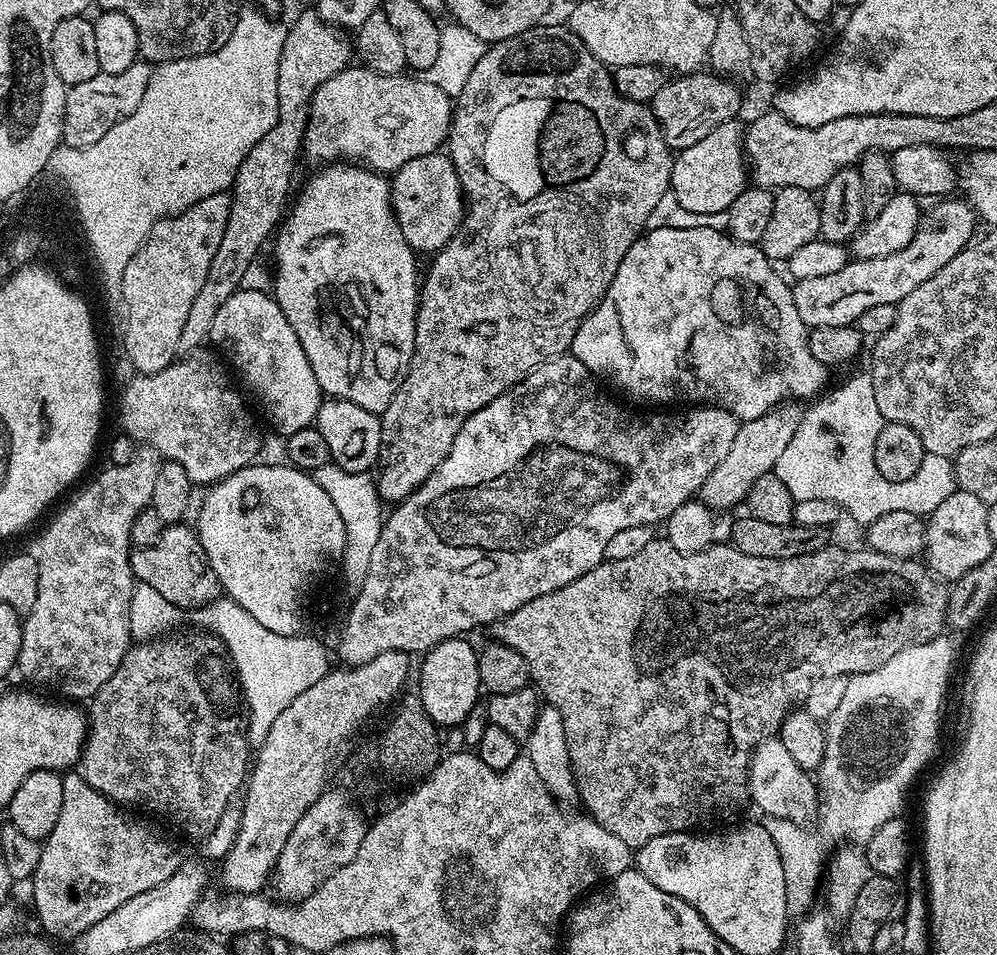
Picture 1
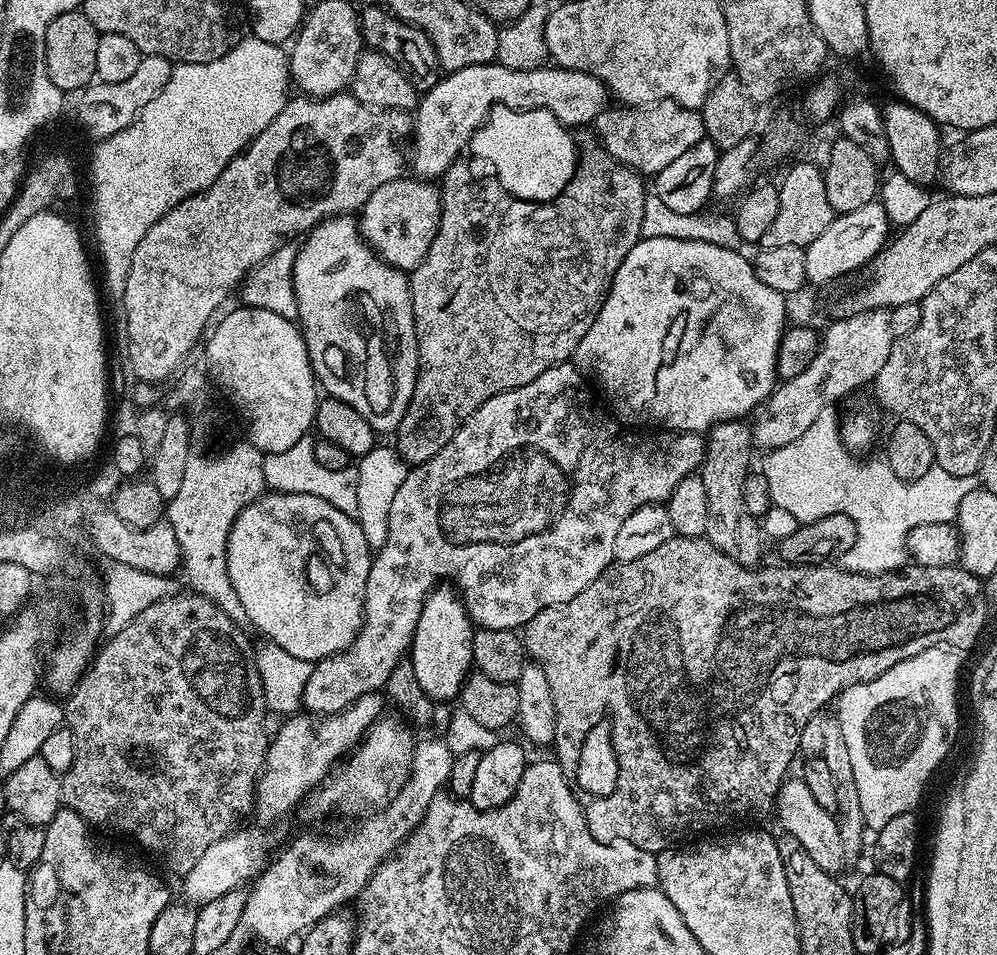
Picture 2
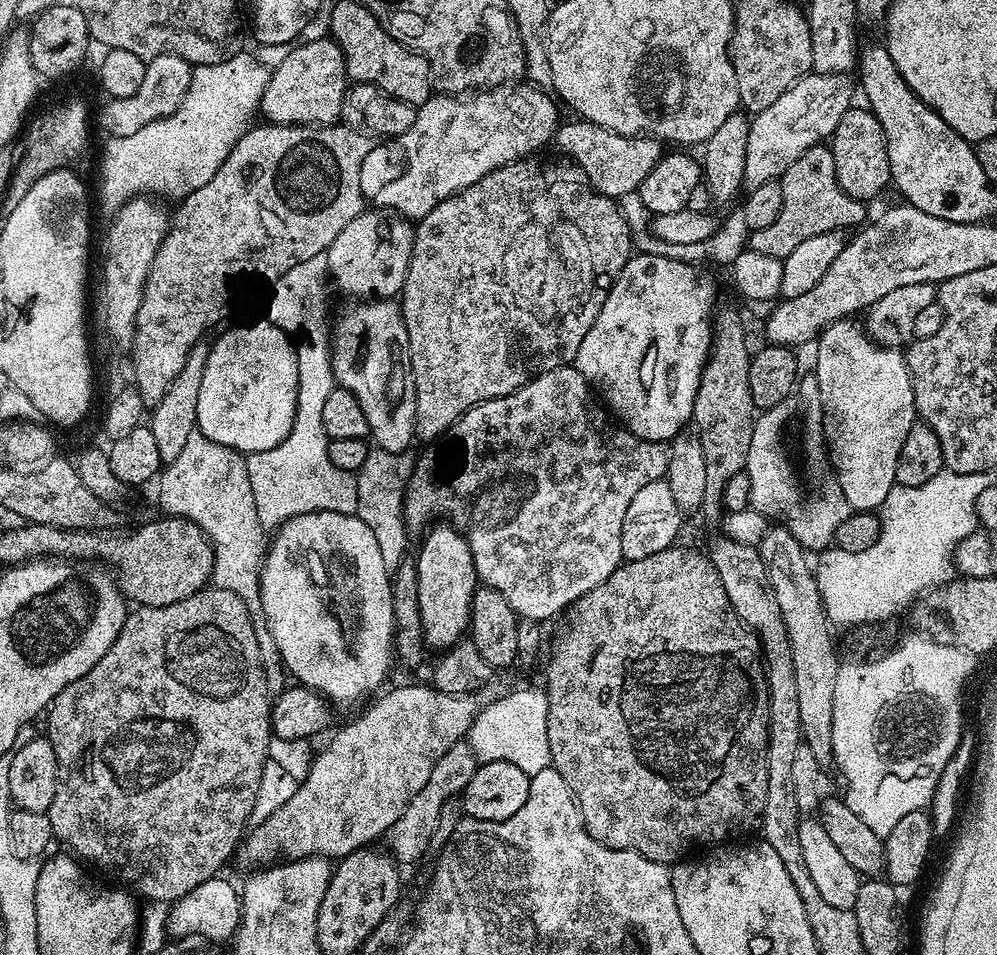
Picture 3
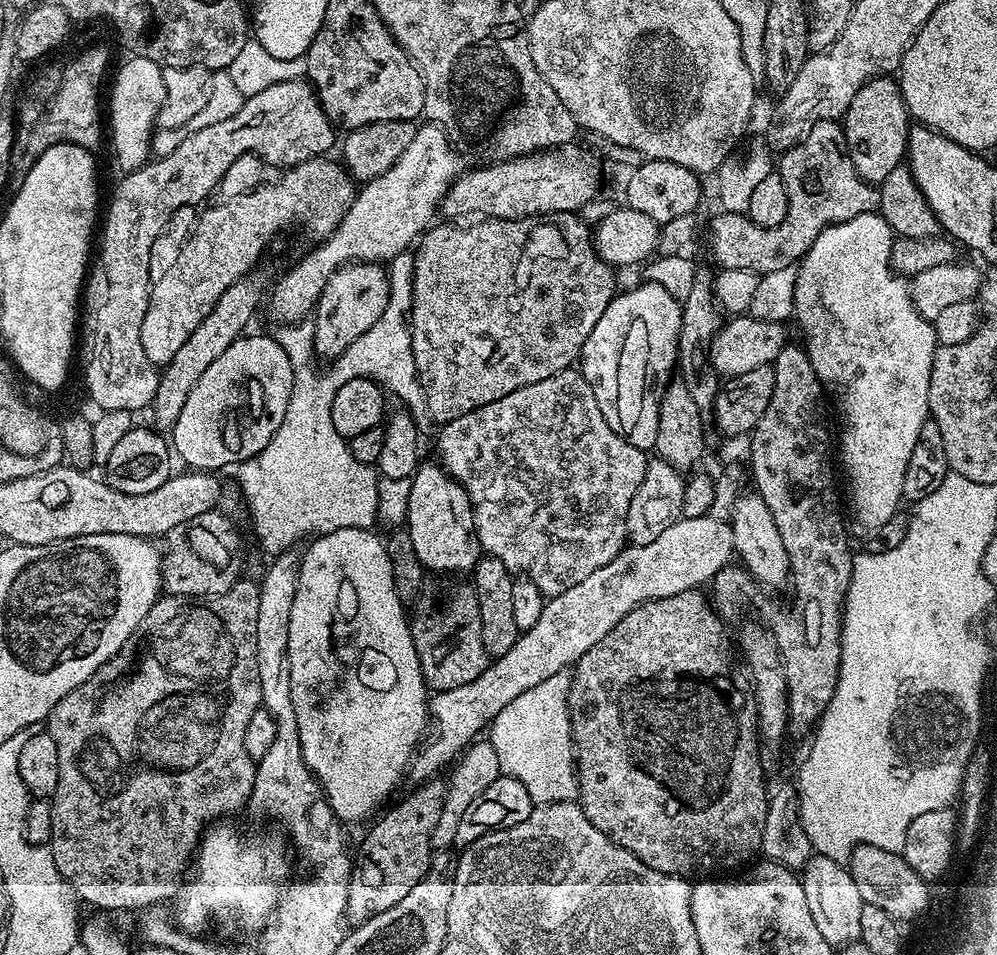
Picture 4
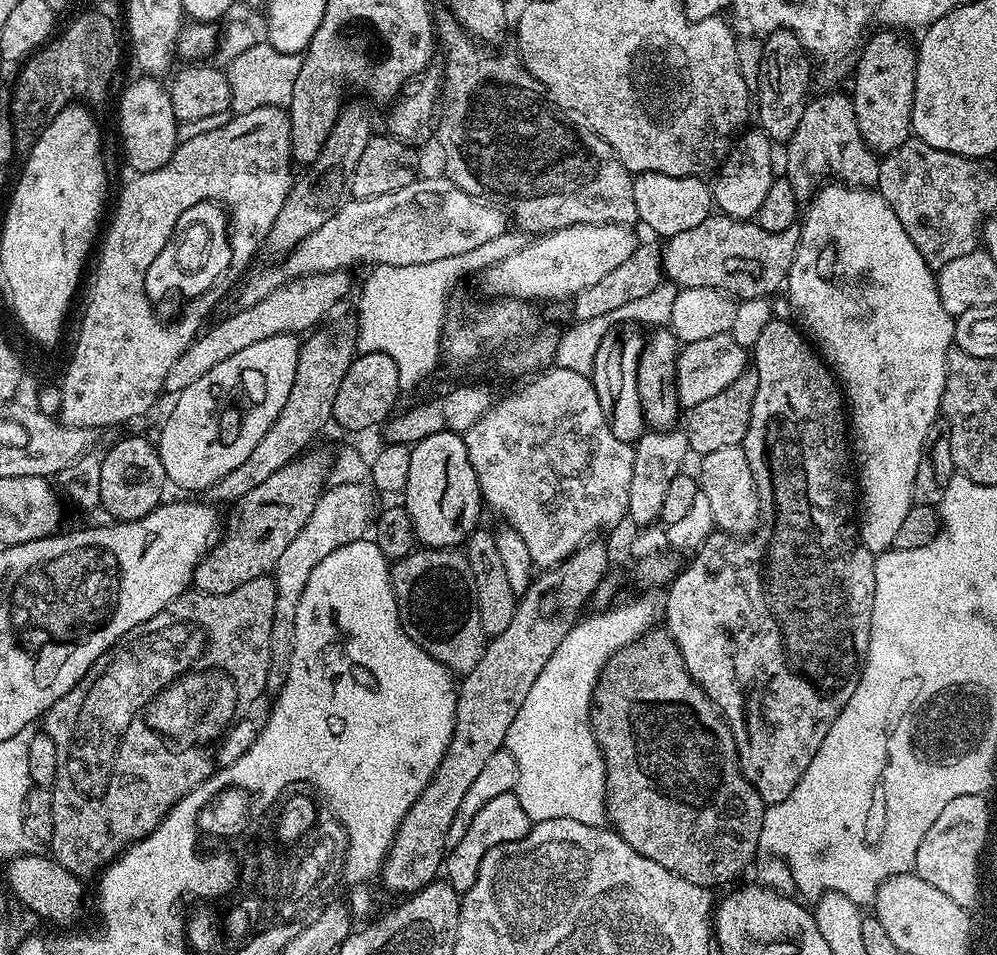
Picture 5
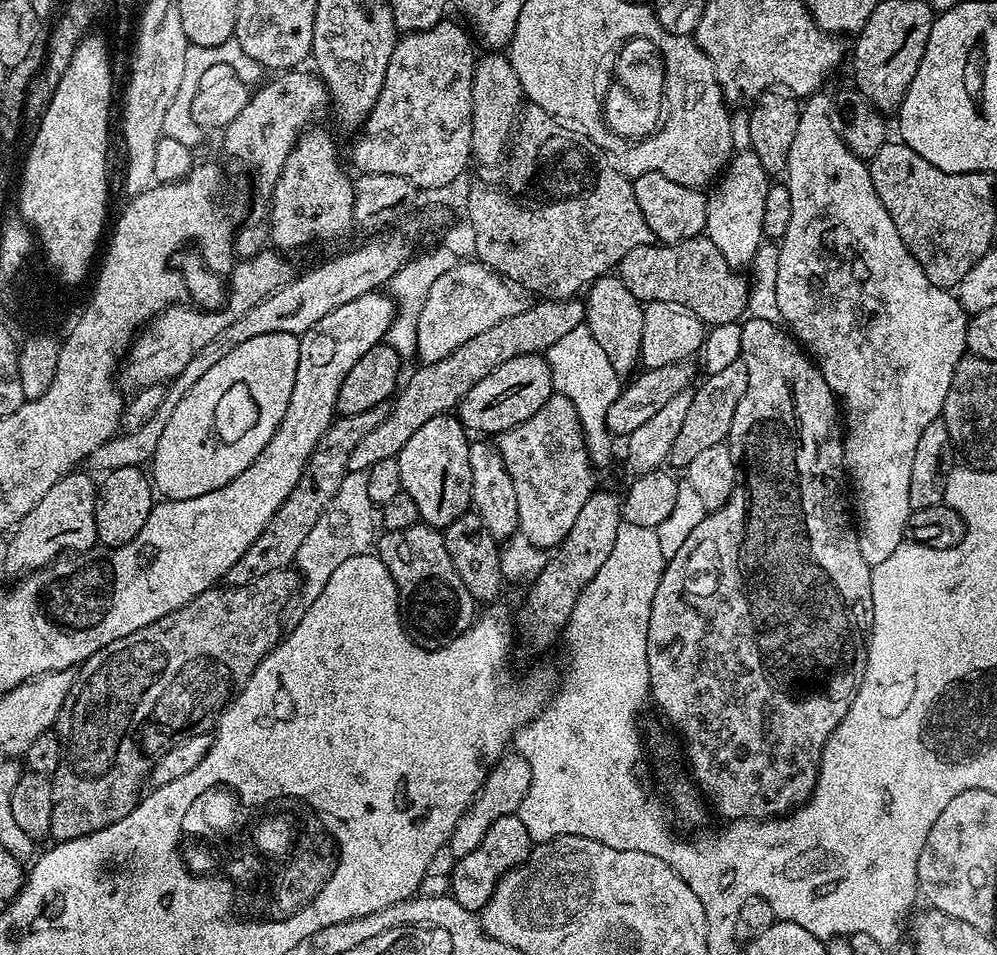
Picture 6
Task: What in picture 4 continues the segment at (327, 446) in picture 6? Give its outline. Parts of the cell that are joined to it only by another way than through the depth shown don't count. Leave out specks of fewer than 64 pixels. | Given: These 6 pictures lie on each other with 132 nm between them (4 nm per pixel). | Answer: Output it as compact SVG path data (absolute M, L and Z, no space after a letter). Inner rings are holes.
M220 510L206 514L198 514L198 518L190 518L182 522L182 526L174 526L162 540L162 555L160 558L160 582L163 591L170 596L195 596L207 598L226 594L241 579L240 567L244 564L244 540L236 529L236 524L228 516L223 516Z

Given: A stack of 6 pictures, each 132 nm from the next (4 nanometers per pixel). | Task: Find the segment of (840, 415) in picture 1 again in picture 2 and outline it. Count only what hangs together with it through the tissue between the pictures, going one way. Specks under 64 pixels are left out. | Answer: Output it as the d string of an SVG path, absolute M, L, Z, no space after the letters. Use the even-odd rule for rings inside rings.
M831 407L822 410L814 423L802 435L790 442L790 446L771 449L762 465L762 471L770 486L770 498L773 505L789 511L800 523L820 520L830 514L846 514L857 527L857 541L853 548L842 557L842 567L845 572L893 572L906 563L906 547L910 530L914 526L926 526L934 522L952 524L958 514L958 506L962 506L962 498L970 494L978 486L976 476L955 476L946 474L946 470L932 467L917 480L900 480L890 470L887 459L868 460L859 464L857 457L845 448L840 438L841 417L834 414Z

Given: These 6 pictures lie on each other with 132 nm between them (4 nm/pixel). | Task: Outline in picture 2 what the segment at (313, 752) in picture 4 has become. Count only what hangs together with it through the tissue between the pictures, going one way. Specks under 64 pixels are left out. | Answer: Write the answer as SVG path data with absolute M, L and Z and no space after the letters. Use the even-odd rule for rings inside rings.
M271 490L265 491L263 495L250 502L237 515L225 546L226 570L229 572L229 580L233 584L234 590L237 591L242 607L246 610L255 631L261 632L265 641L282 646L282 650L286 650L286 654L294 654L294 658L302 658L309 662L324 660L336 652L346 650L359 634L360 626L363 623L366 578L370 574L373 555L374 552L369 548L362 532L362 526L359 525L356 516L342 514L342 510L338 510L338 506L330 506L330 502L326 502L314 494L294 494L293 492L273 492Z

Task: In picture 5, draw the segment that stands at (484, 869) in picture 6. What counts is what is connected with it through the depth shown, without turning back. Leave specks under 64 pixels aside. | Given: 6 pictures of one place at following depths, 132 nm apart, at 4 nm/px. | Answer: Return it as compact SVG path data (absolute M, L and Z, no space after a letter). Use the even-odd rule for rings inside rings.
M515 791L498 794L498 798L490 798L490 802L486 802L486 806L482 806L482 810L474 814L474 822L470 822L470 830L466 830L462 842L458 842L458 846L454 846L445 855L442 872L446 877L446 883L457 894L468 892L470 886L474 886L474 878L478 878L478 866L482 866L482 858L486 858L486 850L494 850L494 846L502 842L521 840L532 829L533 823L526 810L522 810L522 802Z

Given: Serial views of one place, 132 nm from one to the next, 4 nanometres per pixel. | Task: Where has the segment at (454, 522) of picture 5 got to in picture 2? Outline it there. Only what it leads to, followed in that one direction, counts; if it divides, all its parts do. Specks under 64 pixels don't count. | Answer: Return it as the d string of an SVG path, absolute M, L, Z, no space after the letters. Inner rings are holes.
M438 586L428 593L414 630L410 649L410 659L418 686L434 702L455 701L460 695L460 687L473 671L472 634L474 625L465 610L463 601L458 599L455 589Z

